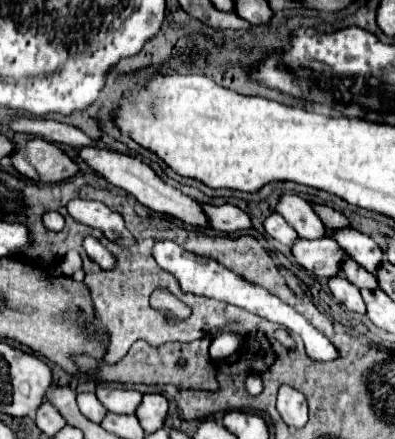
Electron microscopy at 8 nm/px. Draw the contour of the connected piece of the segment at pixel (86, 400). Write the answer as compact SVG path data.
M78 393L78 407L90 421L96 421L96 423L100 423L102 417L106 415L104 405L98 401L94 393Z

